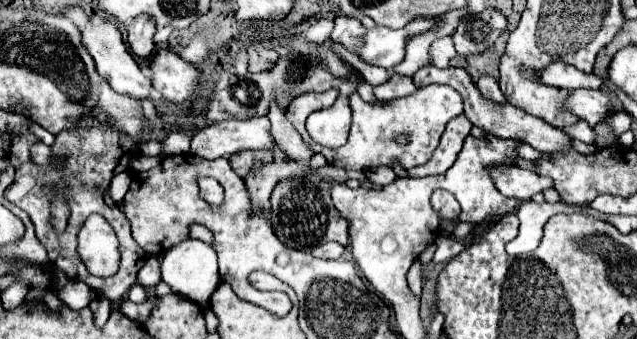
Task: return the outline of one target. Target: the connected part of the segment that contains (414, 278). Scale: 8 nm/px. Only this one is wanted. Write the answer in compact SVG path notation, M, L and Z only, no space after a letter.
M414 262L410 272L408 272L408 284L410 290L416 294L416 298L420 298L422 294L422 272L420 272L420 262Z

